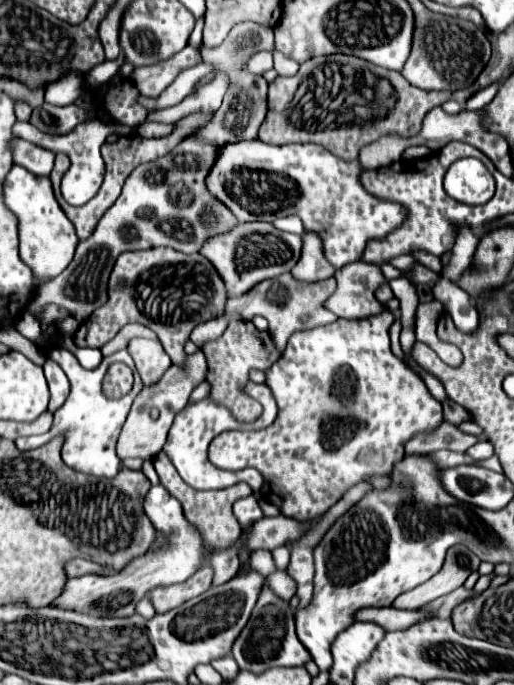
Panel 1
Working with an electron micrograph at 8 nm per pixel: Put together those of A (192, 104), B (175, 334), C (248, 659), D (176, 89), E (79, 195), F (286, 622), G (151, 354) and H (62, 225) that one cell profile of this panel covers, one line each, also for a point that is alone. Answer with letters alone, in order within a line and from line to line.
A
B
C F
D
E
G
H

